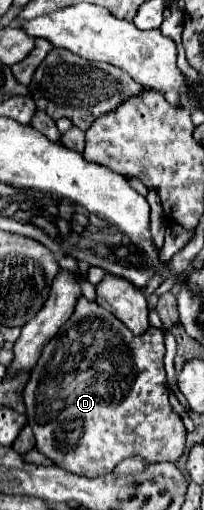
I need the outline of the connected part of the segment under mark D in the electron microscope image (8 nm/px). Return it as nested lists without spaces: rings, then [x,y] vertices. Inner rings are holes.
[[[80,298],[78,304],[76,304],[76,310],[74,314],[70,316],[70,320],[56,332],[56,336],[44,346],[36,366],[32,368],[30,372],[30,378],[24,386],[24,392],[22,392],[22,400],[26,404],[26,420],[28,420],[28,426],[32,428],[34,436],[36,436],[36,448],[48,456],[56,466],[68,470],[68,472],[76,472],[80,476],[86,476],[86,478],[96,478],[96,476],[104,476],[104,474],[110,474],[118,462],[126,460],[126,458],[132,458],[132,456],[140,456],[144,458],[148,464],[154,464],[154,462],[162,462],[162,460],[168,460],[168,462],[176,462],[182,454],[184,454],[184,448],[186,448],[186,428],[182,424],[182,418],[174,412],[174,408],[170,406],[170,400],[168,400],[168,388],[166,388],[166,372],[164,372],[164,332],[150,326],[142,338],[134,336],[116,316],[112,316],[112,312],[100,308],[96,302],[88,302],[86,298]]]

